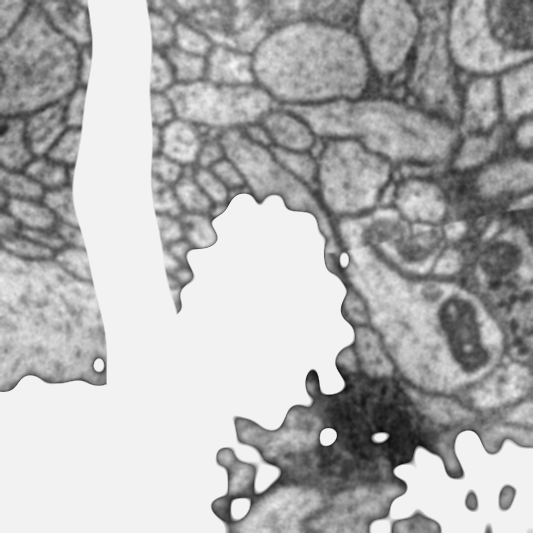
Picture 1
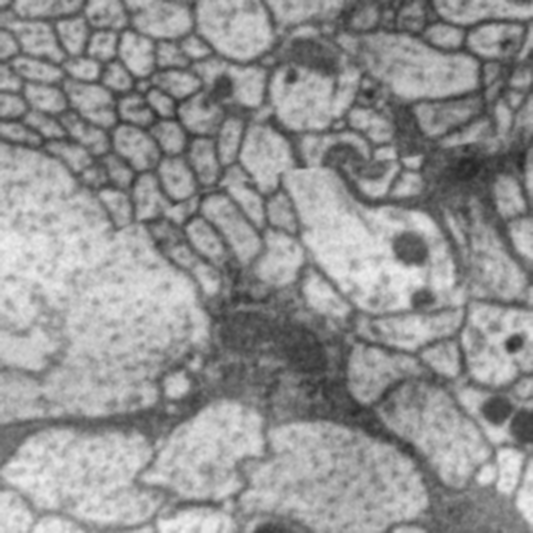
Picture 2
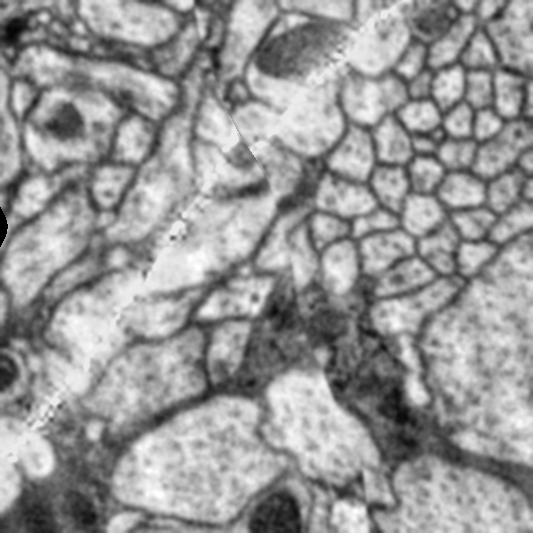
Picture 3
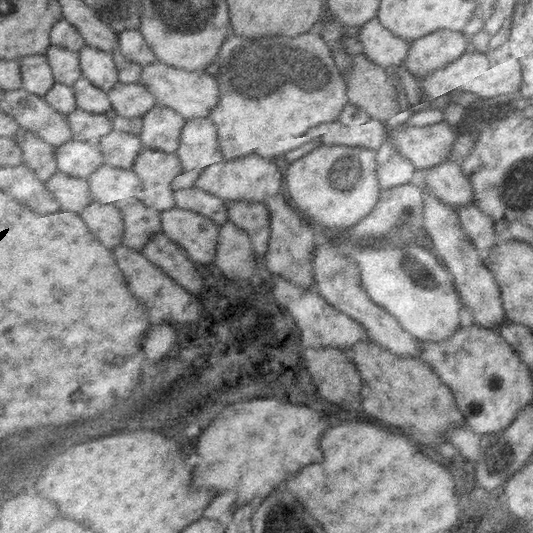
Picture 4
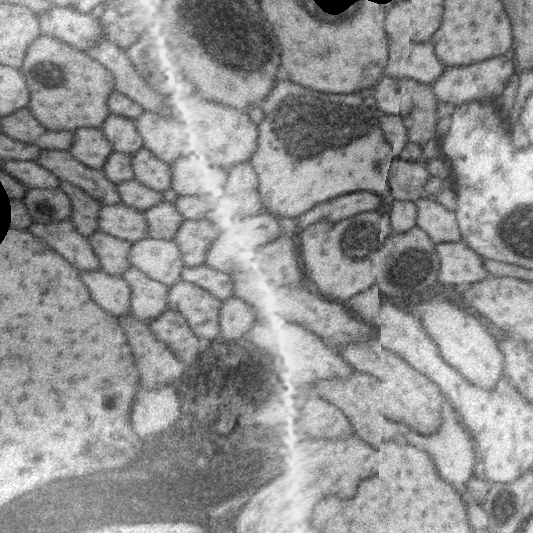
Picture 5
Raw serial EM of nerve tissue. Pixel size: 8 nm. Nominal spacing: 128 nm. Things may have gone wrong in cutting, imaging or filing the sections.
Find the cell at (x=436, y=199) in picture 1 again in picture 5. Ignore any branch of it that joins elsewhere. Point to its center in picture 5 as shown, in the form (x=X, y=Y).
(x=344, y=208)

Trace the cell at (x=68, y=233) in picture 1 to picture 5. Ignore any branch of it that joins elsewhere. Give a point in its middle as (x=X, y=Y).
(x=85, y=218)

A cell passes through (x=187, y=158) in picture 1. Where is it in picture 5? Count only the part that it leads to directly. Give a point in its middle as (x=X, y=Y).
(x=165, y=138)

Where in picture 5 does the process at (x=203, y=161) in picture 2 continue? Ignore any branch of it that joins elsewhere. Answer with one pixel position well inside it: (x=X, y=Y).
(x=196, y=236)

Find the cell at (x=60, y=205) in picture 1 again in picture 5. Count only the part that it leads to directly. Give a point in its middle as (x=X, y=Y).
(x=69, y=169)

